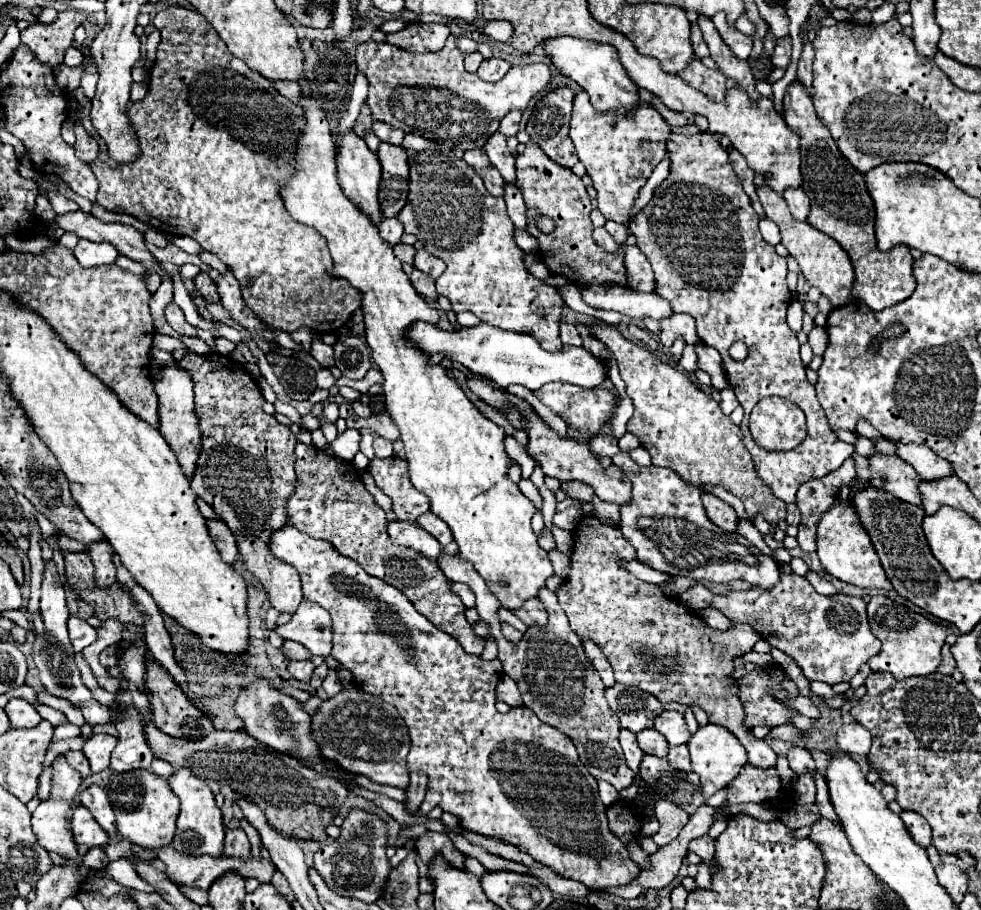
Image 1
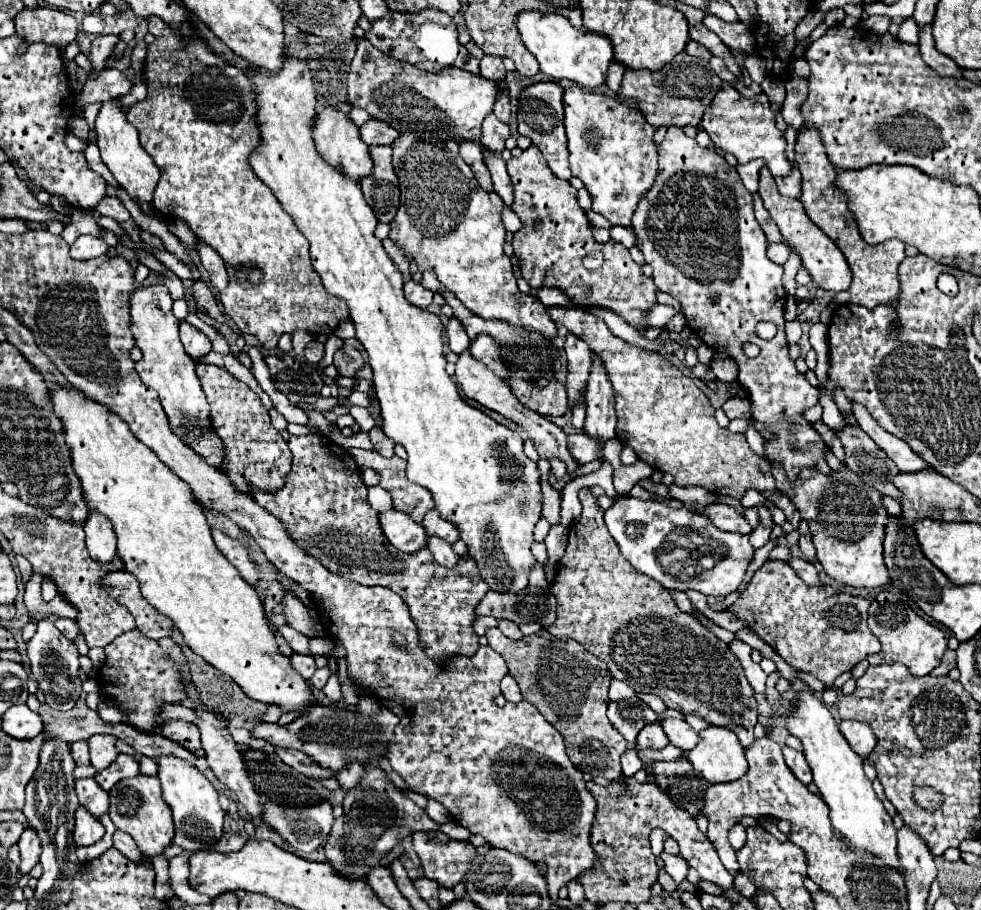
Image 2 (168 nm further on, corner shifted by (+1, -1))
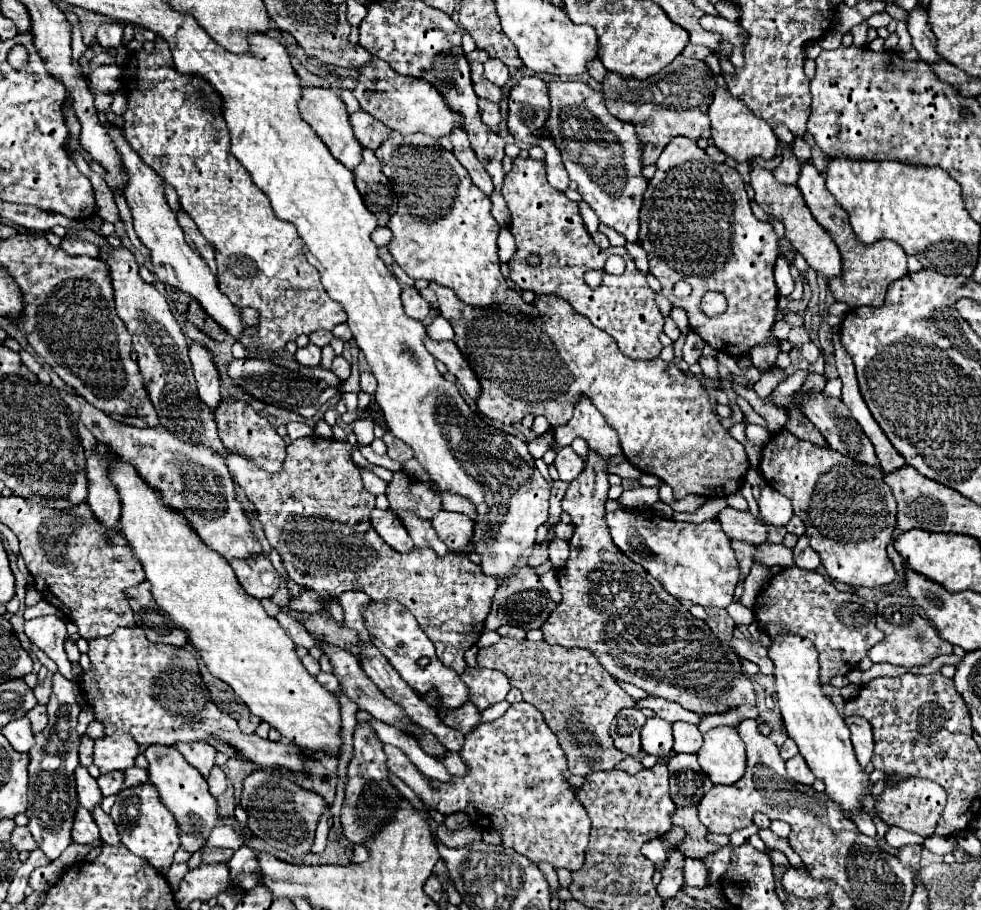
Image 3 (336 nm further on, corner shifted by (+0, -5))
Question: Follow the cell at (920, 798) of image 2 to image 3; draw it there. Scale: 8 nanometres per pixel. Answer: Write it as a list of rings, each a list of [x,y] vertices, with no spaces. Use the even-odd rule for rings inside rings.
[[[908,778],[892,788],[886,786],[882,796],[876,800],[876,808],[886,824],[904,828],[908,832],[916,832],[924,838],[934,834],[934,828],[944,812],[944,804],[946,804],[946,790],[940,784],[922,778]]]

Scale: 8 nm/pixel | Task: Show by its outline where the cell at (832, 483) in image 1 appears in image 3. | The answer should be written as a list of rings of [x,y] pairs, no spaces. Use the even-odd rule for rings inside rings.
[[[800,536],[796,548],[792,550],[794,558],[796,558],[796,566],[804,568],[804,570],[816,570],[820,566],[820,556],[812,550],[810,542],[806,536]]]

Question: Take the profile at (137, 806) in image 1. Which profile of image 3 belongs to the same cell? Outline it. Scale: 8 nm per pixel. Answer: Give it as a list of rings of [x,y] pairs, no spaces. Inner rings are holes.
[[[150,782],[132,786],[132,788],[124,788],[112,806],[110,818],[114,820],[114,824],[118,828],[122,844],[130,852],[148,860],[156,870],[160,870],[160,874],[168,872],[168,868],[172,866],[172,856],[180,848],[178,824],[176,824],[174,816],[168,812],[168,808],[160,802],[158,790]]]

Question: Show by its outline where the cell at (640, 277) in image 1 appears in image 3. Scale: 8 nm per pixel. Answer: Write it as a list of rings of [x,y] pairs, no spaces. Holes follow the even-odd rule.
[[[672,308],[670,316],[672,316],[672,320],[678,324],[678,328],[680,328],[682,334],[688,334],[688,332],[690,332],[690,326],[688,326],[688,312],[686,312],[684,308]]]

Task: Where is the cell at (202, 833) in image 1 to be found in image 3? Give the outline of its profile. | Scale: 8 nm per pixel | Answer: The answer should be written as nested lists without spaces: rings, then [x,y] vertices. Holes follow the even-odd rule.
[[[148,746],[144,756],[150,764],[148,766],[150,782],[160,792],[162,804],[174,814],[180,830],[184,834],[194,834],[202,840],[208,840],[208,836],[220,816],[218,816],[218,802],[210,794],[204,776],[198,770],[192,770],[192,766],[188,766],[188,762],[184,762],[184,756],[174,746]]]

